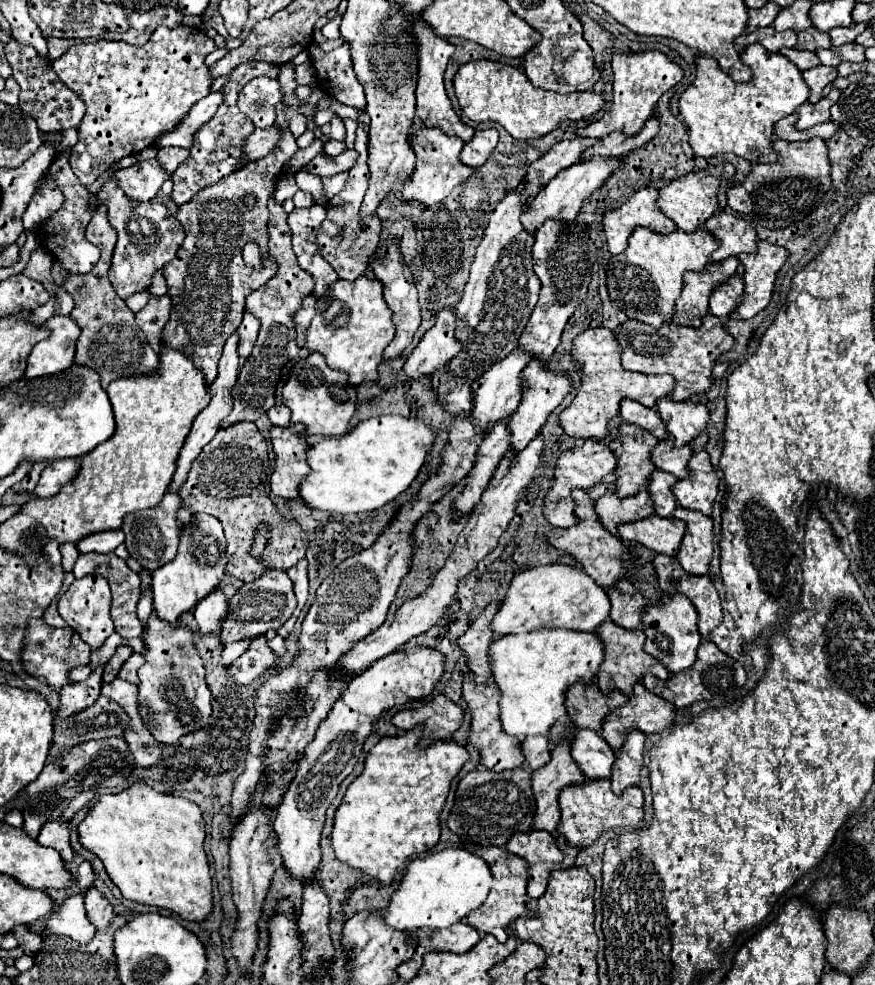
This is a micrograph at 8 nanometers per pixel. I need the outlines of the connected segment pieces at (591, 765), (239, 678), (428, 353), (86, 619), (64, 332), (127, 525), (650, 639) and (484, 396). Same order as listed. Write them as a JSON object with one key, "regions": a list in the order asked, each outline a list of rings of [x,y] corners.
{"regions":[[[[590,730],[576,732],[572,742],[572,758],[588,780],[610,778],[612,766],[616,762],[616,754],[608,742],[598,732]]],[[[254,636],[248,650],[228,666],[228,678],[238,686],[250,686],[264,672],[272,670],[270,664],[278,664],[276,652],[268,646],[266,636]]],[[[444,308],[438,314],[436,324],[422,336],[420,344],[412,350],[404,364],[404,372],[412,378],[430,376],[432,370],[446,366],[456,356],[462,344],[456,338],[456,310]]],[[[88,574],[80,580],[74,580],[72,586],[66,590],[66,594],[62,594],[62,598],[58,600],[58,612],[60,612],[60,616],[66,618],[70,628],[76,630],[80,634],[80,638],[92,650],[100,648],[102,642],[112,632],[116,632],[114,622],[110,618],[110,588],[108,588],[108,582],[98,574]]],[[[60,314],[48,318],[44,324],[46,328],[50,328],[50,336],[34,344],[28,356],[28,368],[24,374],[26,378],[50,376],[68,370],[70,364],[74,364],[80,326],[70,316],[60,316]]],[[[168,492],[160,506],[126,516],[124,526],[122,526],[122,532],[126,534],[124,544],[130,552],[130,556],[134,560],[138,560],[138,564],[142,568],[154,572],[156,568],[162,568],[164,564],[174,560],[174,554],[178,552],[178,542],[180,542],[180,526],[178,526],[178,520],[176,520],[176,514],[178,514],[180,508],[182,508],[180,496]]],[[[672,596],[662,606],[648,604],[646,614],[642,618],[642,630],[646,634],[644,650],[654,656],[658,662],[664,664],[664,668],[670,674],[678,674],[688,670],[696,662],[696,650],[700,646],[700,634],[698,634],[698,612],[692,606],[692,602],[684,596]]],[[[520,346],[520,348],[512,350],[504,360],[500,360],[492,368],[488,368],[478,380],[474,380],[474,384],[472,384],[472,390],[474,390],[472,418],[474,418],[474,424],[480,432],[486,432],[488,426],[492,426],[500,420],[506,420],[518,408],[520,398],[522,398],[522,388],[524,388],[520,374],[522,374],[524,366],[530,362],[530,356],[532,354],[524,346]]]]}

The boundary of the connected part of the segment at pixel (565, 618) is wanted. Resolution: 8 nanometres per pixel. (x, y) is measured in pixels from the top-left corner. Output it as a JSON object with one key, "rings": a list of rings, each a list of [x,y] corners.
{"rings":[[[548,564],[520,572],[510,582],[508,594],[492,620],[496,636],[530,632],[536,628],[570,628],[582,632],[596,632],[610,616],[610,600],[590,576],[576,564]]]}

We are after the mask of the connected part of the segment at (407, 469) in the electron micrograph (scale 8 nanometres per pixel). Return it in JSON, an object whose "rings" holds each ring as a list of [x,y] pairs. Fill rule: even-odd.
{"rings":[[[388,414],[388,416],[376,416],[370,420],[360,422],[350,432],[338,438],[324,438],[316,446],[308,450],[308,462],[310,462],[310,476],[302,480],[300,496],[306,500],[308,506],[338,514],[356,514],[366,510],[382,508],[384,504],[392,502],[396,496],[400,496],[404,490],[410,488],[410,484],[416,480],[420,468],[424,466],[432,446],[434,446],[436,434],[430,424],[418,418],[404,418],[400,414]]]}

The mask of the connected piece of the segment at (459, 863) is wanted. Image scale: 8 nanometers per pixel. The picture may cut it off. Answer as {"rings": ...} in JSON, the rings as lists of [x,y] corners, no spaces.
{"rings":[[[444,848],[440,852],[430,852],[408,864],[400,888],[394,892],[382,914],[390,926],[406,932],[414,932],[422,926],[448,928],[484,904],[492,882],[494,876],[490,866],[466,848]]]}

